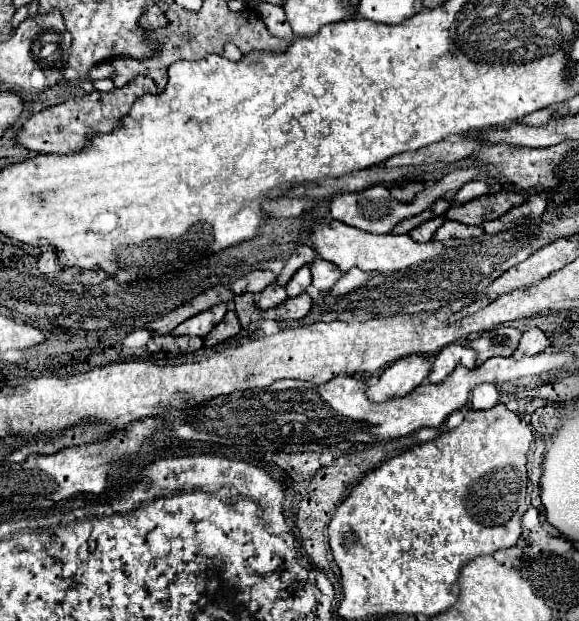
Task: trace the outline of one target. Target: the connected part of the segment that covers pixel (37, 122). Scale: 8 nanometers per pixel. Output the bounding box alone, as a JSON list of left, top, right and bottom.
[16,75,158,153]

